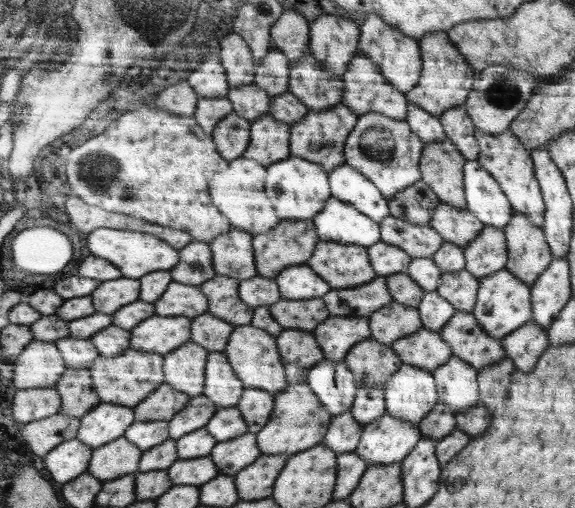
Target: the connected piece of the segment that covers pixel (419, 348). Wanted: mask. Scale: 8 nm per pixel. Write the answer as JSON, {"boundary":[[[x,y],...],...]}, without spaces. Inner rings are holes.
{"boundary":[[[420,328],[414,335],[408,335],[392,343],[391,347],[406,365],[434,372],[451,358],[454,351],[438,331]]]}

